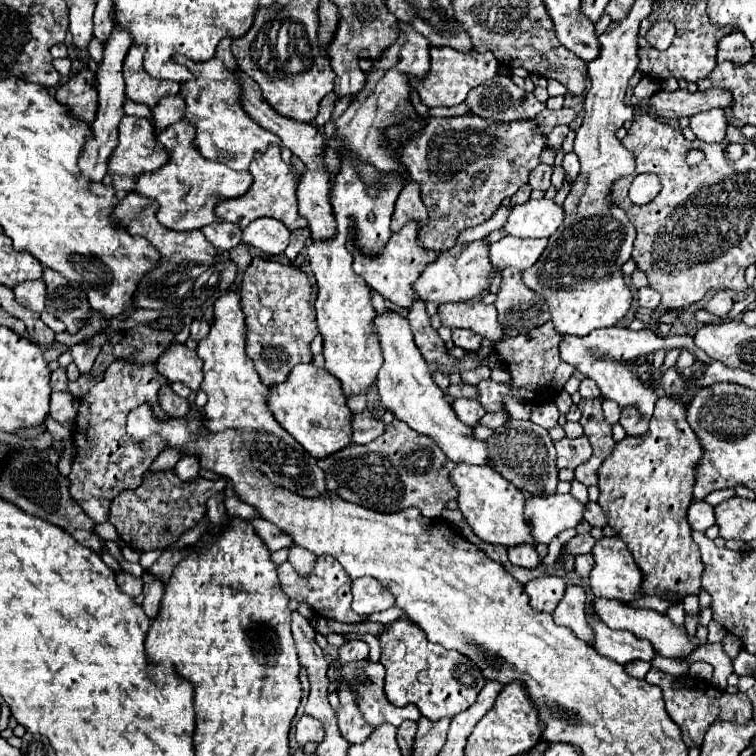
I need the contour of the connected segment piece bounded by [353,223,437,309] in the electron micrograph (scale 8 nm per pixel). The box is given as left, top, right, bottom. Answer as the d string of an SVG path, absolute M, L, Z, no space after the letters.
M407 223L399 233L393 233L389 243L385 245L385 251L381 257L365 257L357 247L353 247L353 271L357 271L359 277L365 279L365 283L377 291L381 297L389 299L401 309L411 309L411 305L419 299L417 291L413 289L413 283L419 279L423 269L437 259L435 251L423 249L419 245L419 227L417 223Z

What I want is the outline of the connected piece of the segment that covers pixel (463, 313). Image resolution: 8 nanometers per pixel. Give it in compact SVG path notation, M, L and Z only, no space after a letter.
M479 299L439 305L439 313L441 313L441 321L447 323L451 329L453 327L471 329L473 333L489 339L491 343L497 343L505 337L499 321L497 321L495 307L485 305Z

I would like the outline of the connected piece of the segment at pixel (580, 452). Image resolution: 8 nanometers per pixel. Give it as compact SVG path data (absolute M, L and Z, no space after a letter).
M585 435L577 439L559 439L555 441L557 449L557 467L559 469L575 469L577 465L585 463L591 457L591 443Z

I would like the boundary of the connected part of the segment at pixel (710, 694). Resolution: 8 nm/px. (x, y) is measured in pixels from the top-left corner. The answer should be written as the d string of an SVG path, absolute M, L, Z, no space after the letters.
M651 669L645 677L647 683L661 687L663 691L663 699L667 705L667 713L669 717L681 727L683 733L683 741L687 747L701 747L703 735L709 729L709 725L715 719L727 719L727 721L735 721L735 723L745 723L751 719L753 715L753 705L751 701L745 697L745 693L727 693L727 691L719 691L715 685L705 683L705 681L695 681L689 677L673 677L663 673L661 669Z

